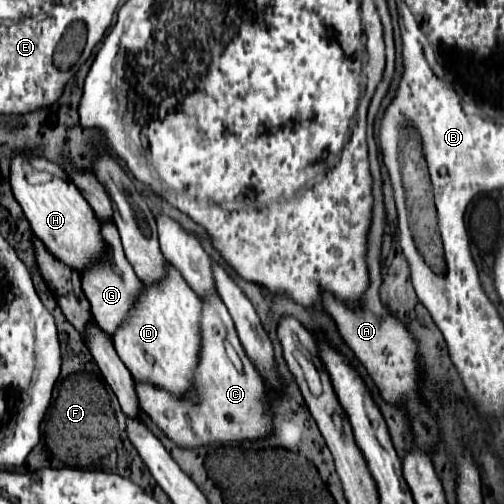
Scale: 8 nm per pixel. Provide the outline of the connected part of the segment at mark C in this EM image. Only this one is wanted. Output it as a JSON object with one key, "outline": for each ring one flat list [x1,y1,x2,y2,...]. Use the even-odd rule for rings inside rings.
{"outline":[[215,295,203,303,203,347,197,367,197,391,197,399,189,403,179,397,169,397,169,393,161,393,161,389,153,389,151,385,137,383,141,409,181,449,197,449,209,443,257,441,275,433,271,403,263,379,245,355,227,307],[229,347,241,361,239,369]]}

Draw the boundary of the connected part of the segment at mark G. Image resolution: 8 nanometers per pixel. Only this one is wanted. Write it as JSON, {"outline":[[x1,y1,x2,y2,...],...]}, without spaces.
{"outline":[[101,223,103,229,103,237,107,241,107,257,103,263,93,263,93,267,85,273,81,273,81,283,85,289,85,295,91,303,93,309,93,317,95,323,107,333,107,335,115,335,117,329,127,321,133,305,137,303,137,297,141,295,141,281,137,279,137,275,133,273,129,261,125,259,123,247,121,247,121,239,119,233,115,229,113,223]]}

